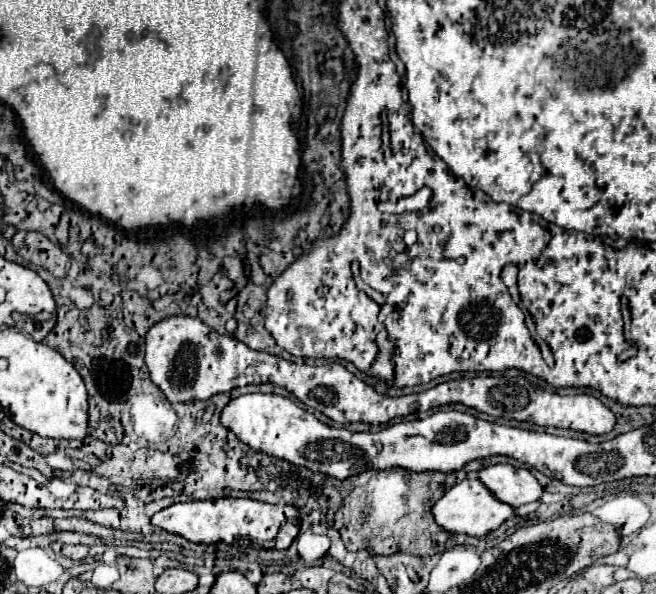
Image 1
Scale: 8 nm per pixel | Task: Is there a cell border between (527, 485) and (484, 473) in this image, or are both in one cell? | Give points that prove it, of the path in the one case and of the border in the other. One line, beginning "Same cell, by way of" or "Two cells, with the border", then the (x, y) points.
Same cell, by way of (505, 473)

